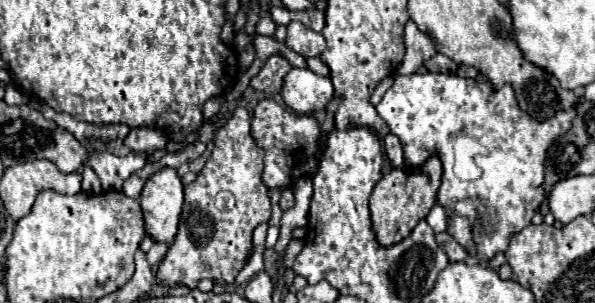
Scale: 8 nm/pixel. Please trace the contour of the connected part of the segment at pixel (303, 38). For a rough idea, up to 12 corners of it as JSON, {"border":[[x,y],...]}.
{"border":[[300,21],[288,25],[286,45],[302,57],[318,57],[324,37]]}

